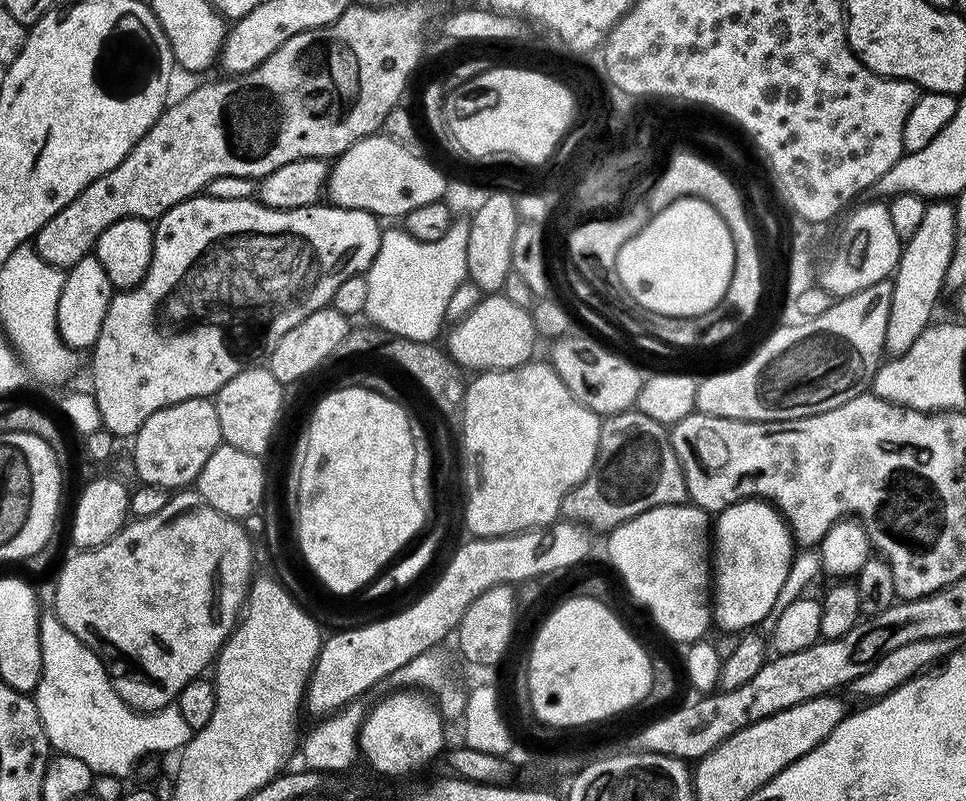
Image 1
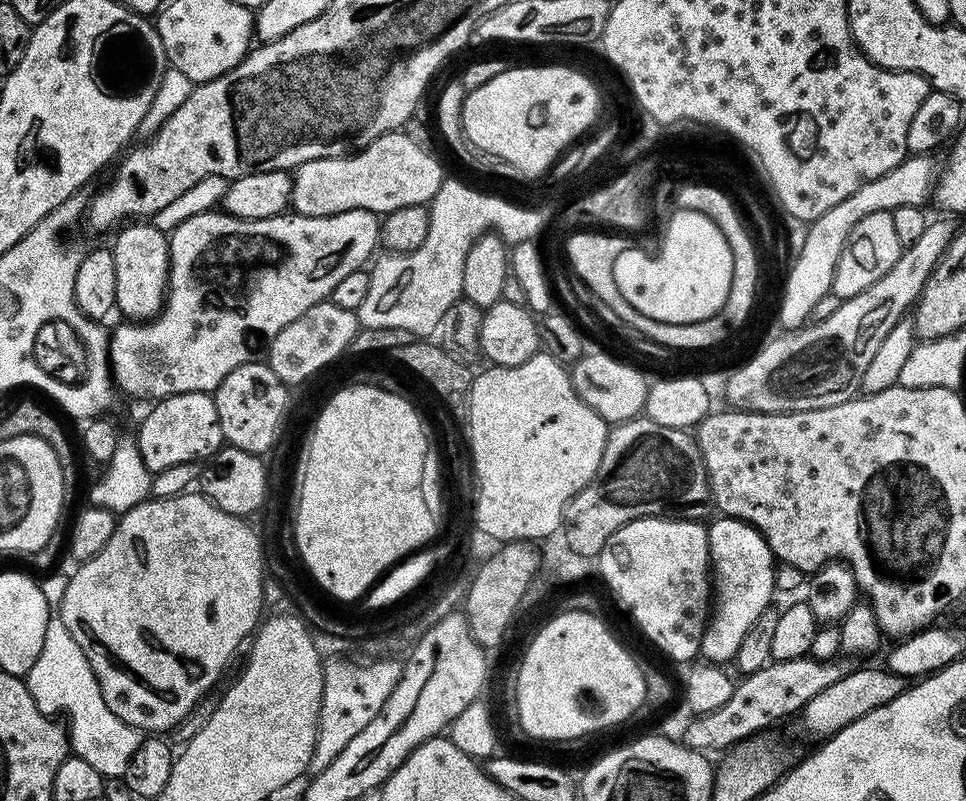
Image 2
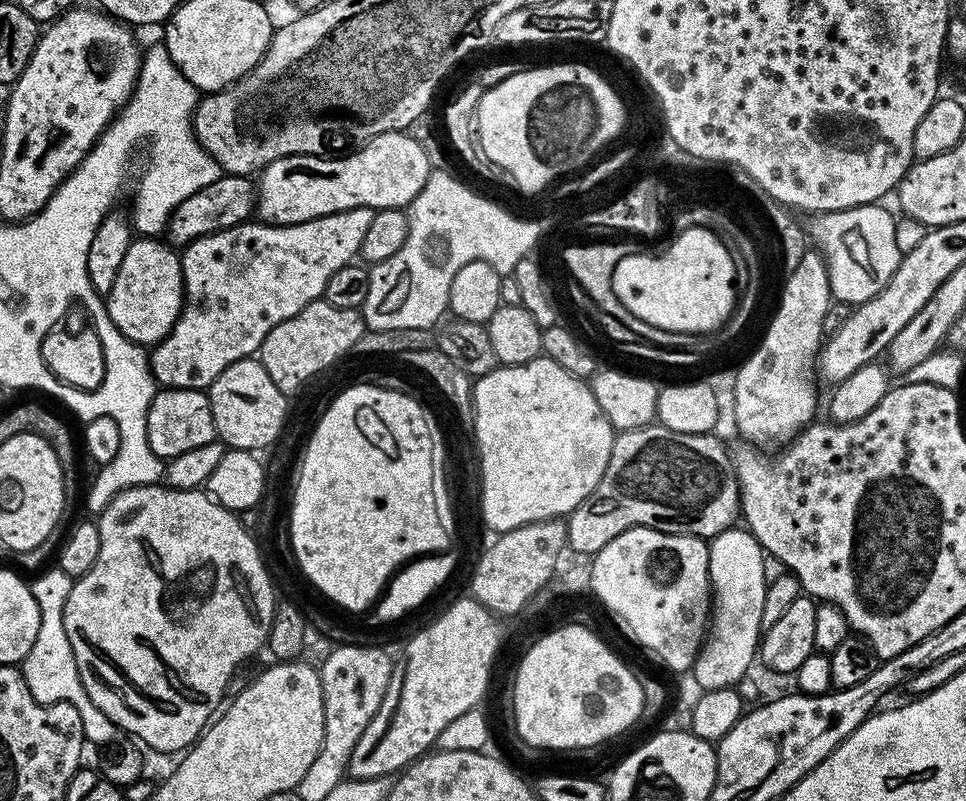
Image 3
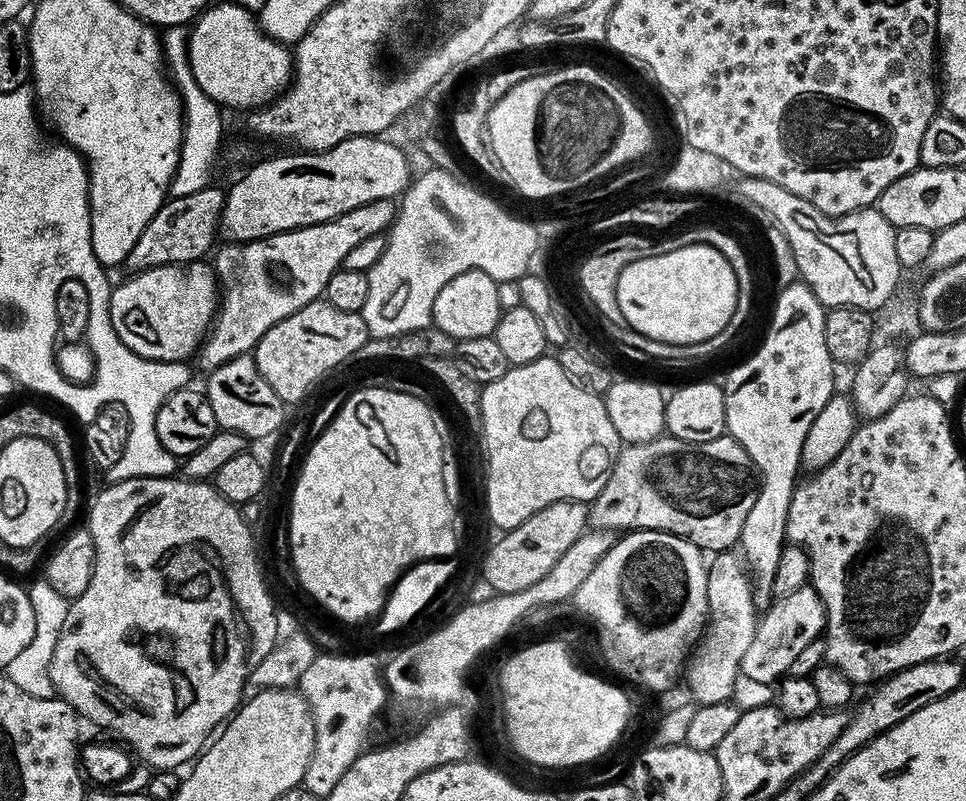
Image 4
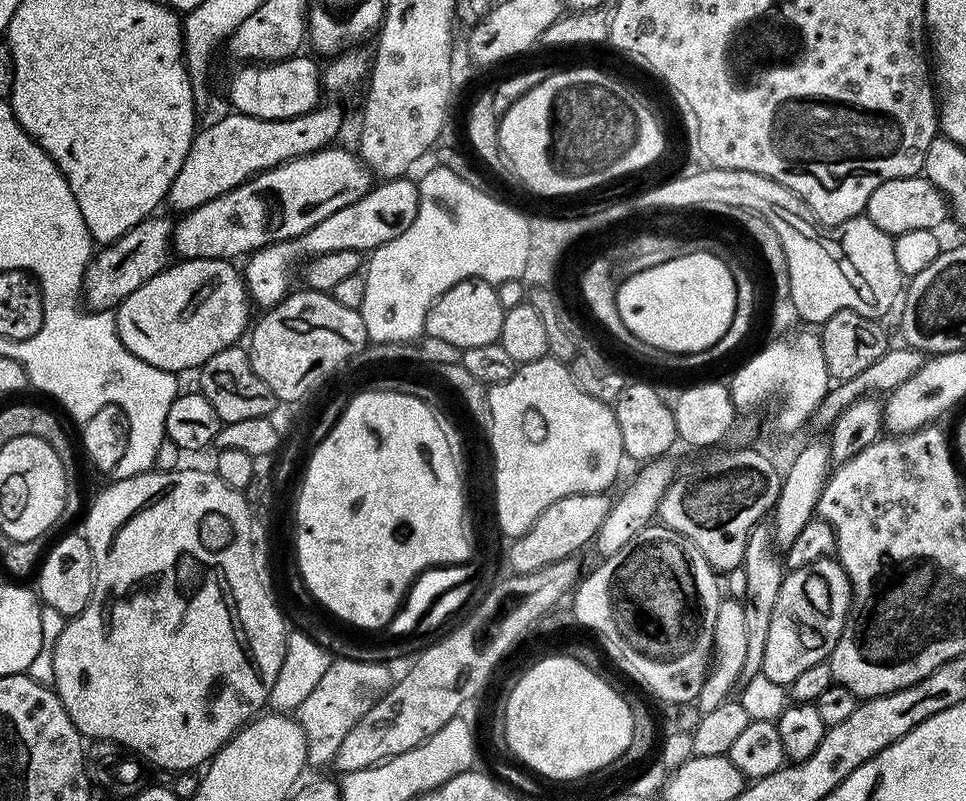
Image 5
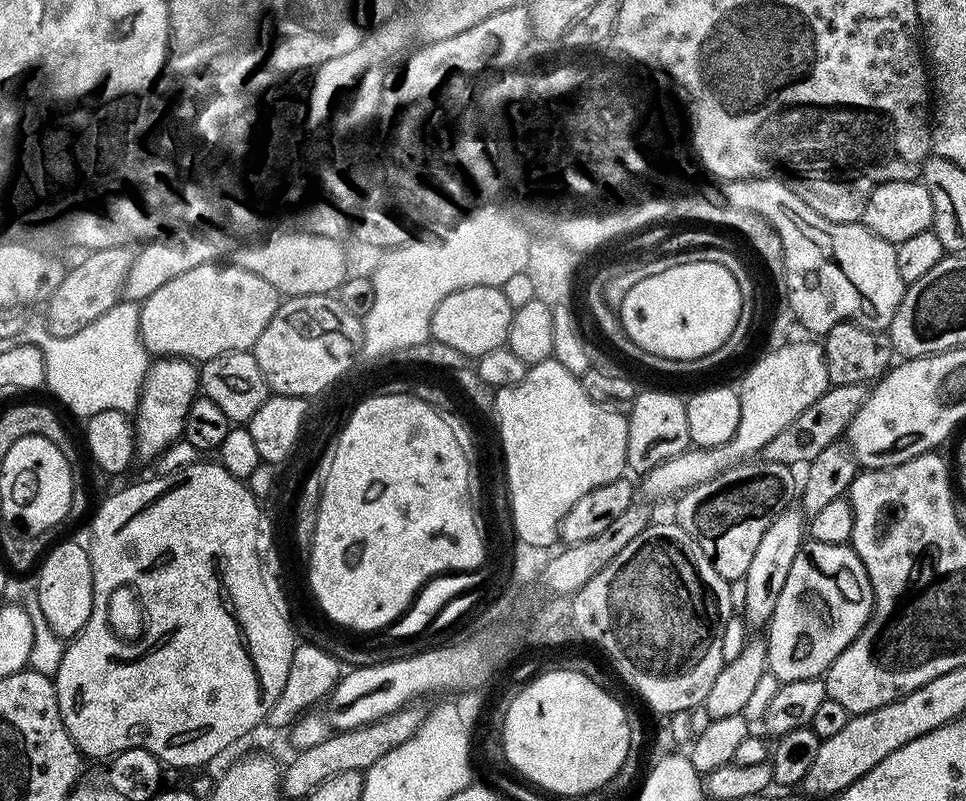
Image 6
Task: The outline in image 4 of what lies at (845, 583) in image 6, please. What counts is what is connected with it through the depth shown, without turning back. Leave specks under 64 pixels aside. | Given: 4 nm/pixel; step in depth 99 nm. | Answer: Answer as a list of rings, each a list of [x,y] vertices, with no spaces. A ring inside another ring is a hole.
[[[805,586],[794,590],[794,594],[779,597],[772,607],[759,617],[756,625],[756,637],[750,653],[750,668],[752,664],[753,670],[756,671],[753,672],[755,679],[776,682],[795,673],[795,668],[807,658],[808,651],[815,646],[816,639],[823,637],[825,632],[824,602],[815,588]]]

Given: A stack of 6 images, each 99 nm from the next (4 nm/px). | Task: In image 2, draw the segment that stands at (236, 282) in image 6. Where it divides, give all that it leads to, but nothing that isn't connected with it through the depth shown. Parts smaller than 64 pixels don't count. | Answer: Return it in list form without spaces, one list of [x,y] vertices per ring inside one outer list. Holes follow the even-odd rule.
[[[152,222],[129,224],[132,224],[129,228],[121,227],[115,233],[116,241],[110,244],[114,258],[116,308],[124,315],[121,317],[132,322],[143,322],[153,319],[164,307],[168,290],[168,236]]]

